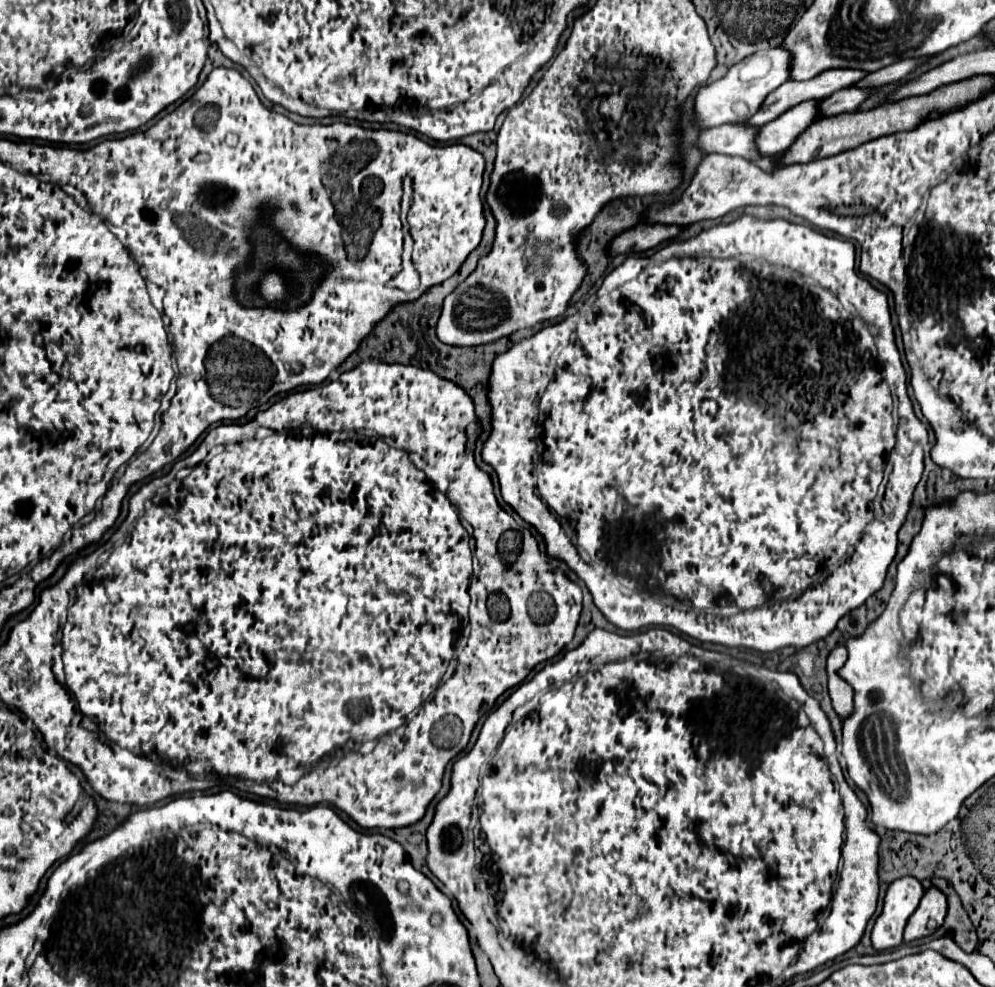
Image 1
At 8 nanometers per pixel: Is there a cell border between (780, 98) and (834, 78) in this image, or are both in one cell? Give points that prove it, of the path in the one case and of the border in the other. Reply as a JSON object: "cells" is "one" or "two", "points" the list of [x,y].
{"cells":"one","points":[[805,93]]}

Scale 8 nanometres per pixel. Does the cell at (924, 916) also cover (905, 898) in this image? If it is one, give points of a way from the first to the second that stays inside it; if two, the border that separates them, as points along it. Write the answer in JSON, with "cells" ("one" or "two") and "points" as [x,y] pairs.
{"cells":"two","points":[[904,944],[903,935],[907,921],[917,910],[923,898],[924,890]]}

